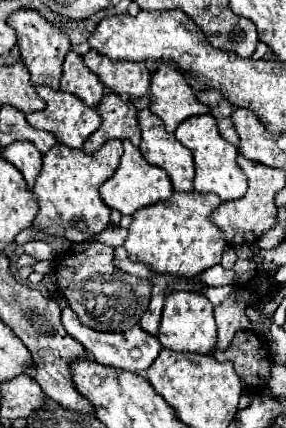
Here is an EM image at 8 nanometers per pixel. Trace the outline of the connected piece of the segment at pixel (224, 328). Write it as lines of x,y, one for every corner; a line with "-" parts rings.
224,300
220,306
214,308
214,318
218,326
218,342
212,352
226,350
234,338
234,334
242,328
248,328
248,316
244,314
242,304
236,300

